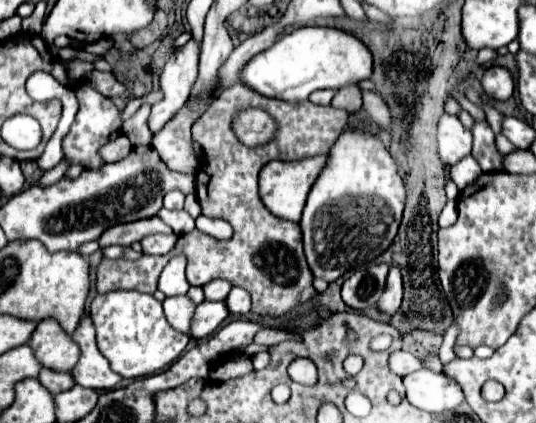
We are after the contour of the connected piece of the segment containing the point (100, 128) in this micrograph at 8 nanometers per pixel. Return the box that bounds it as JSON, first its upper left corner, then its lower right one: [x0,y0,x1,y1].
[64,82,122,168]

